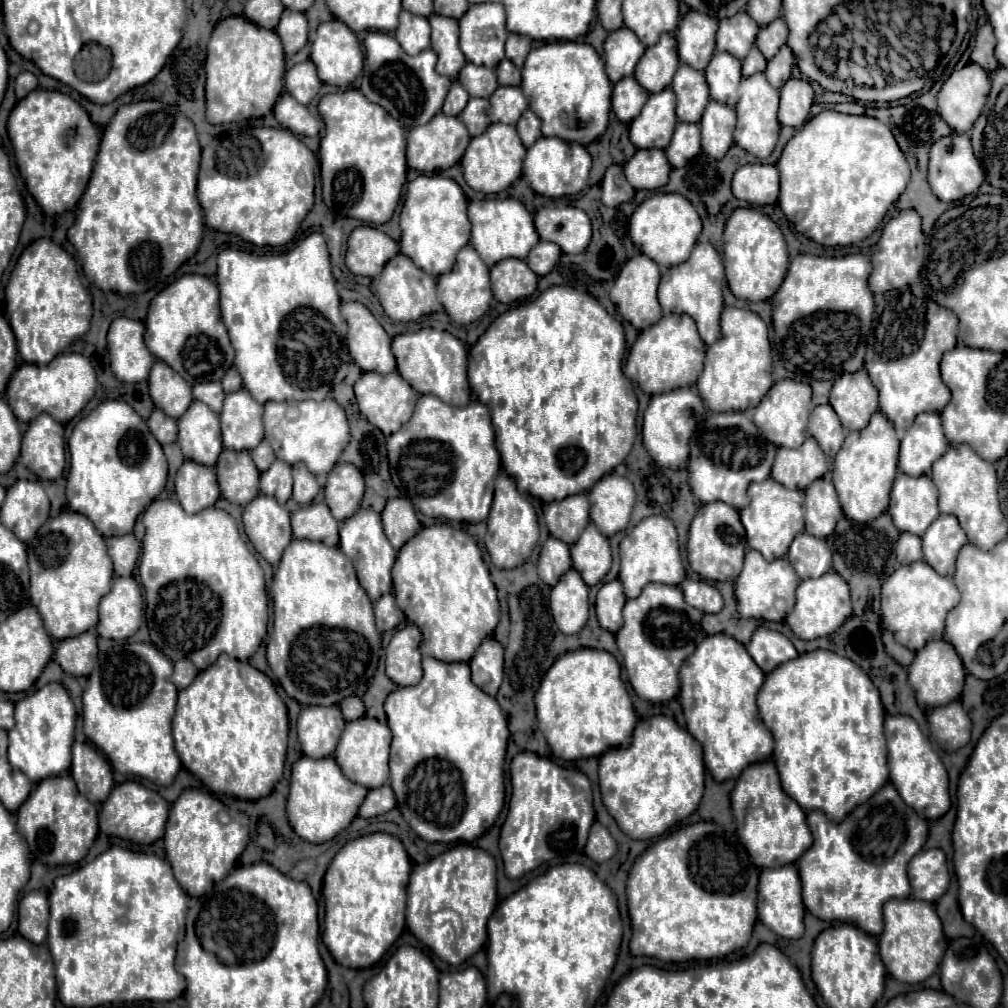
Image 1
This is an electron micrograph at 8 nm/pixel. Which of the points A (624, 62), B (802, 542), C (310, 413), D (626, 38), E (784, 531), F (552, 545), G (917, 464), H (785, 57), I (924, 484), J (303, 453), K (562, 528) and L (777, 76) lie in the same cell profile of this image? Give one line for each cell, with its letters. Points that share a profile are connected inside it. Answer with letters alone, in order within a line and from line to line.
A D
B
C J
E
F
G
H L
I
K

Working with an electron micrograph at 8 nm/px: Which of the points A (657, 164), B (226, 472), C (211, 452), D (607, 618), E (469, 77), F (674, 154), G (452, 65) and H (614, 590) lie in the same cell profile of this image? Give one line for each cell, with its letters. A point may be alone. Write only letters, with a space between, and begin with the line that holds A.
A
B
C
D H
E
F
G

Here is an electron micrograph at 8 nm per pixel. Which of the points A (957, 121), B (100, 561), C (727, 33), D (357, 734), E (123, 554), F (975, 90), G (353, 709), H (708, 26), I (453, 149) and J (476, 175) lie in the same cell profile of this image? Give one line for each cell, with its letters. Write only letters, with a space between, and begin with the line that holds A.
A F
B
C
D
E
G
H
I
J

